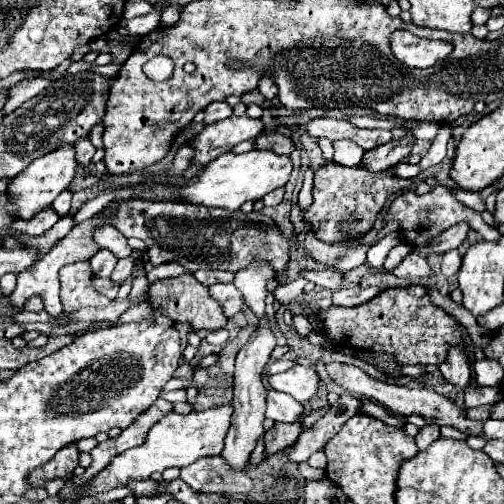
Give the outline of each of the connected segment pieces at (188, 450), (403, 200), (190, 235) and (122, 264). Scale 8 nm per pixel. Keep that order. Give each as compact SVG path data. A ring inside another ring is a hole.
M229 404L211 408L211 410L203 410L203 412L193 410L185 416L177 414L177 412L165 414L147 432L145 444L115 456L115 460L91 480L89 494L99 494L99 492L107 492L111 488L123 486L123 484L127 484L129 478L131 480L145 480L153 472L163 472L165 468L171 468L171 466L183 468L183 466L193 464L197 458L221 454L223 440L225 440L225 434L229 430L229 424L231 424L231 414L233 414L233 408Z
M435 186L429 194L423 194L423 196L417 196L413 190L407 190L405 194L401 194L399 198L393 200L393 204L390 205L385 220L399 220L401 222L401 232L403 232L403 238L407 244L411 246L425 246L431 238L435 238L439 232L447 230L449 226L453 224L459 224L459 222L467 222L473 230L477 230L485 240L489 242L497 242L501 238L501 232L487 226L481 218L479 212L459 204L451 192L445 188L445 186Z
M143 198L125 200L123 204L111 202L111 224L127 238L135 236L147 244L147 258L157 266L163 262L179 262L185 270L195 272L201 268L231 270L245 268L255 256L271 260L277 276L289 260L289 244L281 236L277 224L263 212L243 214L241 210L227 212L219 208L199 208L181 202L149 202Z
M131 258L119 260L117 266L115 266L115 270L113 270L113 274L111 274L111 280L117 282L117 284L123 284L123 282L129 278L131 268L133 268L133 260L131 260Z

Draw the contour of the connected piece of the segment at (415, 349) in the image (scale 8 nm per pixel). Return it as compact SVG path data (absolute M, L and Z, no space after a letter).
M415 284L415 286L407 286L407 288L391 288L391 290L383 290L381 294L377 294L373 300L369 300L369 302L365 302L365 304L361 304L361 306L353 306L353 308L341 308L341 306L331 306L329 310L321 310L321 312L315 312L319 318L321 318L321 322L323 322L323 332L325 332L325 336L327 338L331 338L333 342L335 342L335 346L351 346L351 348L359 348L359 350L369 350L369 352L385 352L385 354L393 354L395 356L395 360L399 362L401 365L413 365L413 364L423 364L427 365L435 365L439 366L443 360L445 360L445 356L447 356L447 348L451 346L451 344L459 344L465 348L465 352L469 356L469 361L471 361L471 356L469 352L468 346L464 343L463 338L461 338L461 330L459 330L459 326L457 326L457 322L455 322L455 318L453 316L449 316L443 308L439 308L439 306L435 306L433 302L431 302L431 298L429 298L429 292L427 292L427 288L425 286L419 286L419 284Z

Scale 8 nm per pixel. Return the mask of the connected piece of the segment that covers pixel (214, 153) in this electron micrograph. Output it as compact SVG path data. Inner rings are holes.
M229 116L225 120L213 122L211 126L205 126L201 134L197 134L195 142L191 142L191 146L195 148L193 162L203 166L229 152L235 144L253 140L261 132L263 120L253 120L249 116Z

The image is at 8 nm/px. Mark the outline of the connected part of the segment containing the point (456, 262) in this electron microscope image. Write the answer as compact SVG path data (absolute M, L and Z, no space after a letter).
M451 249L443 255L441 270L445 276L450 277L459 271L462 256L457 249Z

